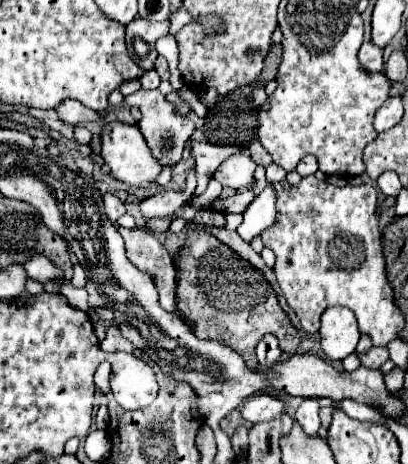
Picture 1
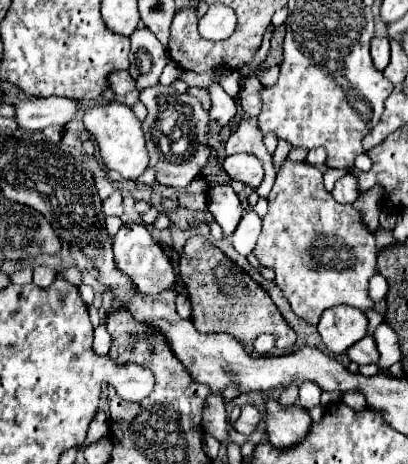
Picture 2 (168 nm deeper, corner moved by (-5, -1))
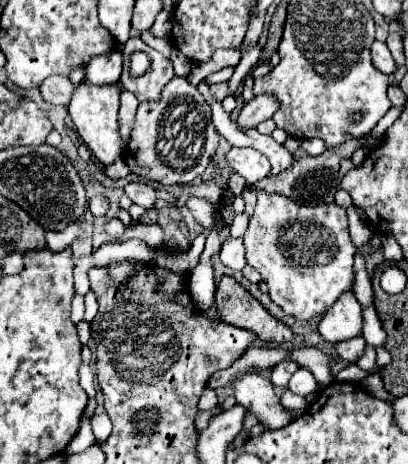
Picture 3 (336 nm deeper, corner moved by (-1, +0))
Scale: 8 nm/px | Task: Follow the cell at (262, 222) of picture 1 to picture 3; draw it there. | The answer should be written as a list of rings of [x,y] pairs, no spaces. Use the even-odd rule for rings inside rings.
[[[226,239],[220,249],[220,261],[234,271],[242,271],[246,265],[242,239]]]

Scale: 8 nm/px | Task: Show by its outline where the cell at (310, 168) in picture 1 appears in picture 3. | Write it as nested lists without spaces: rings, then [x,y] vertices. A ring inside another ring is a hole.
[[[304,139],[302,147],[308,155],[322,155],[326,151],[326,145],[322,139]]]

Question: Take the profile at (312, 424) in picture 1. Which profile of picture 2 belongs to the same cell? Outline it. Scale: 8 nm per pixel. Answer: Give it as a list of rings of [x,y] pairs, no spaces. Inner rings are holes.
[[[306,382],[306,384],[300,386],[300,398],[298,398],[298,402],[300,402],[300,406],[304,410],[312,410],[314,406],[320,404],[320,394],[322,394],[322,390],[316,384]]]

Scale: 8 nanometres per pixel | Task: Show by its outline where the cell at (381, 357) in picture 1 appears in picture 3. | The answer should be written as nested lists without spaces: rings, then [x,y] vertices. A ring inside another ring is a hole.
[[[352,337],[352,339],[346,339],[346,341],[336,343],[336,353],[338,353],[340,359],[350,361],[350,363],[356,363],[358,357],[364,353],[364,347],[366,347],[364,337]]]

